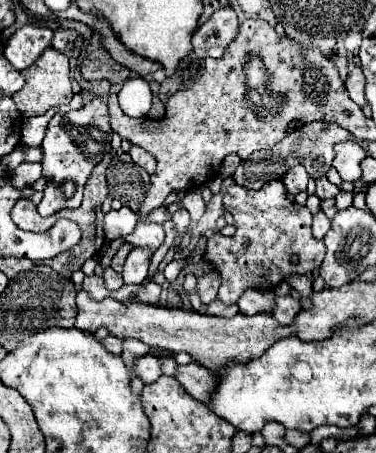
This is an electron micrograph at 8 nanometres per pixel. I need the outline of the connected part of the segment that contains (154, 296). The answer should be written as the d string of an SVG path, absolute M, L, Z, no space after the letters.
M147 281L145 285L141 285L141 289L137 291L137 297L143 303L157 303L159 301L159 293L161 293L161 285L157 285L155 281Z

